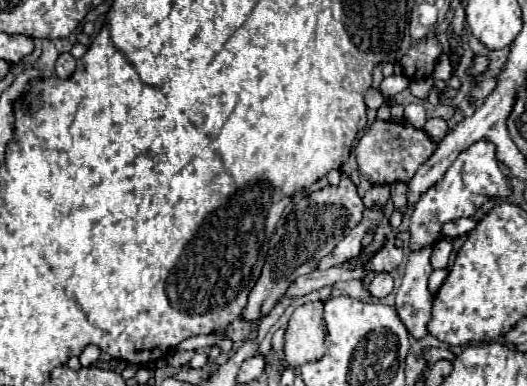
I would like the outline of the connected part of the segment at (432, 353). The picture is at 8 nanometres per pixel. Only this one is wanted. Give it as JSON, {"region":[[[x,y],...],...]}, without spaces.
{"region":[[[425,348],[423,350],[423,358],[427,364],[435,364],[437,360],[443,360],[443,358],[455,358],[449,350],[445,348]]]}

